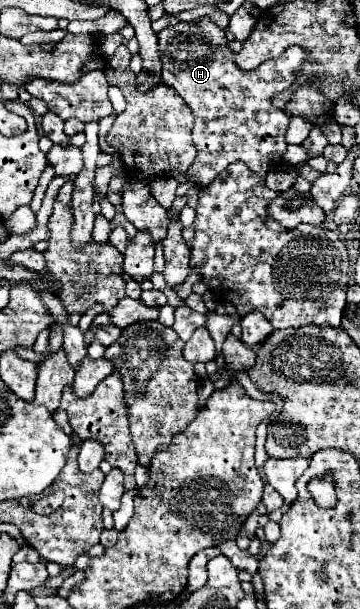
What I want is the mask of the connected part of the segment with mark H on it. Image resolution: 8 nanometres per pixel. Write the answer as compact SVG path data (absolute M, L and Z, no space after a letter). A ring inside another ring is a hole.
M207 16L193 22L179 22L157 36L163 82L181 94L195 116L193 142L197 156L187 172L191 182L207 188L231 162L245 162L261 178L265 178L269 170L283 166L281 158L287 150L285 132L289 116L271 104L271 96L293 84L307 52L299 46L291 46L279 58L263 62L257 70L243 72L233 62L225 32Z

